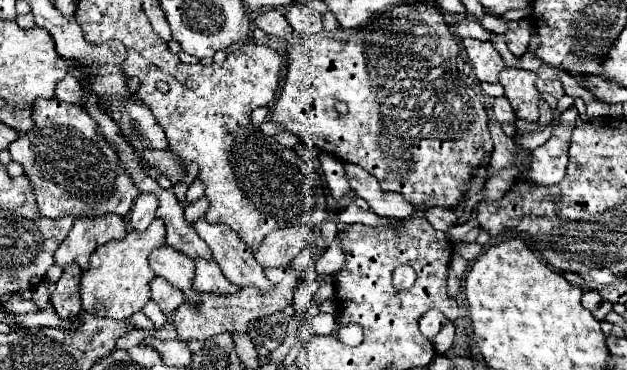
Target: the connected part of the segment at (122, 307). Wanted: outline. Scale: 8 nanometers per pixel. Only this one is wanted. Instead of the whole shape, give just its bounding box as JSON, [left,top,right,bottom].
[82,218,164,320]

